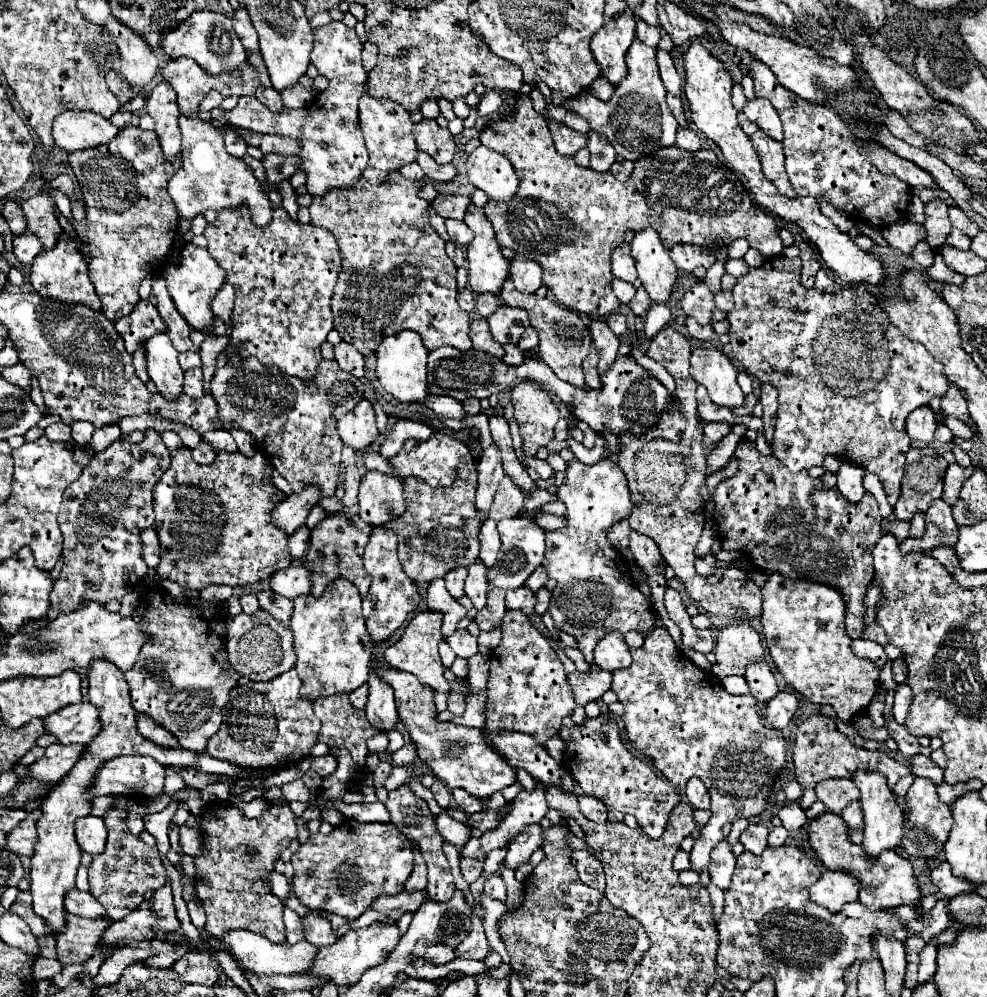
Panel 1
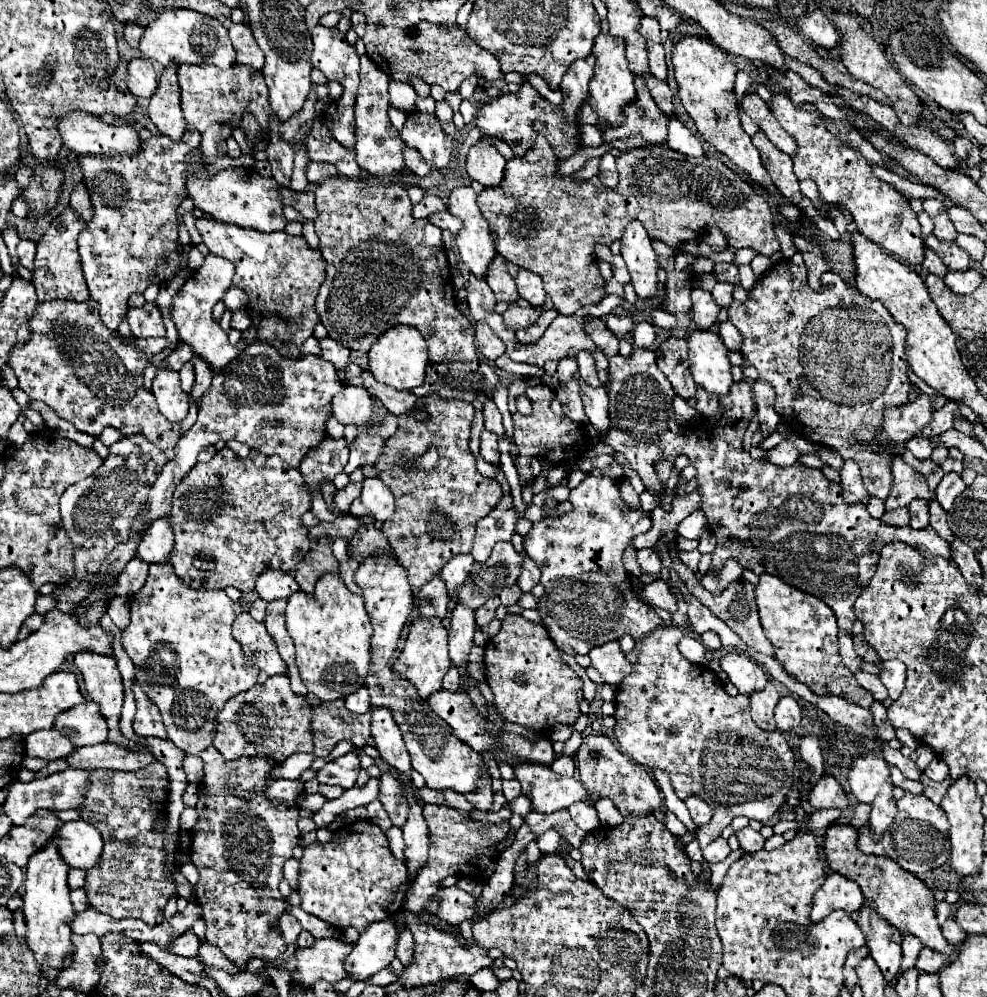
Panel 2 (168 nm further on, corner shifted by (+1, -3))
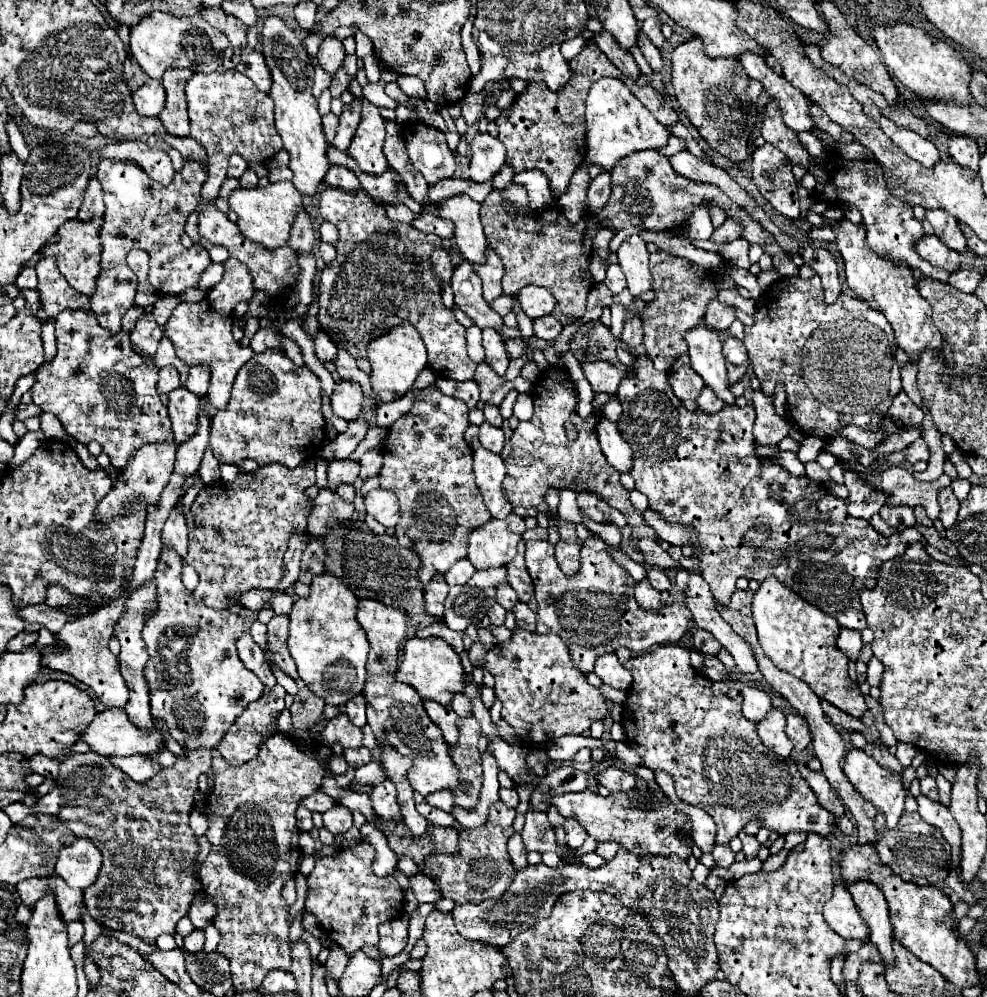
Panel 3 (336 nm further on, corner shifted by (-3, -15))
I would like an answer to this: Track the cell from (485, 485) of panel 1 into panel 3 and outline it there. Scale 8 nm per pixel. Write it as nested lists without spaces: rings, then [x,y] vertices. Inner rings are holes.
[[[484,421],[484,423],[480,425],[478,439],[480,439],[480,443],[482,443],[488,451],[492,451],[492,453],[496,453],[496,455],[502,453],[502,447],[504,447],[504,433],[502,433],[502,429],[492,427],[488,421]]]

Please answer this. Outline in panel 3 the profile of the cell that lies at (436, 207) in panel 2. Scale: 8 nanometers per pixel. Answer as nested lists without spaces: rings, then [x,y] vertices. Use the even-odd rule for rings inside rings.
[[[382,203],[388,219],[400,221],[400,223],[412,223],[416,219],[416,213],[412,213],[404,203]]]

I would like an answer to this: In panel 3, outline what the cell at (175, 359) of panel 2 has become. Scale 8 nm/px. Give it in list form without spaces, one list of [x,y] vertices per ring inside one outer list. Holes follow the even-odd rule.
[[[172,365],[162,367],[158,373],[158,383],[156,383],[158,393],[160,393],[160,395],[162,395],[162,393],[170,393],[170,391],[174,391],[174,389],[178,389],[178,387],[180,387],[178,371],[176,371]]]

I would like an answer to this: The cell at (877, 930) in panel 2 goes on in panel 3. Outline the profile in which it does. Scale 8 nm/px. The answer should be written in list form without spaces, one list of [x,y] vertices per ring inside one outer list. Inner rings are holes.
[[[856,881],[852,883],[852,887],[846,885],[846,889],[850,891],[860,915],[870,925],[868,941],[872,941],[878,947],[884,965],[892,963],[894,959],[892,925],[890,925],[890,913],[888,913],[888,905],[886,905],[882,891],[870,881]]]

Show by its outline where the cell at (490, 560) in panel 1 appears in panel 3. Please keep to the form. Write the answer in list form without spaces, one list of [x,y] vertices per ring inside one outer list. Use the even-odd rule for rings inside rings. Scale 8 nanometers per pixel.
[[[508,515],[506,519],[492,519],[472,531],[468,539],[466,559],[476,569],[502,567],[510,563],[516,555],[516,545],[526,531],[524,519],[518,515]]]

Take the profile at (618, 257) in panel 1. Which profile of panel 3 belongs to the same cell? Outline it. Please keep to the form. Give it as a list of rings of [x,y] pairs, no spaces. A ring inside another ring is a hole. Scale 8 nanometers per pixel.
[[[608,267],[608,273],[606,273],[606,279],[604,279],[604,285],[614,293],[618,295],[622,289],[626,289],[626,279],[620,271],[620,267]]]

